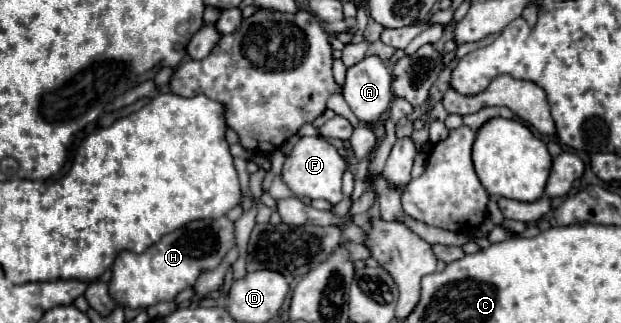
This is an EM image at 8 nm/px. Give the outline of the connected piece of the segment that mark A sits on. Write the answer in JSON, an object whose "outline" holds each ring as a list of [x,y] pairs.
{"outline":[[[366,57],[346,71],[342,95],[362,123],[374,123],[390,107],[392,79],[388,65],[378,57]]]}

